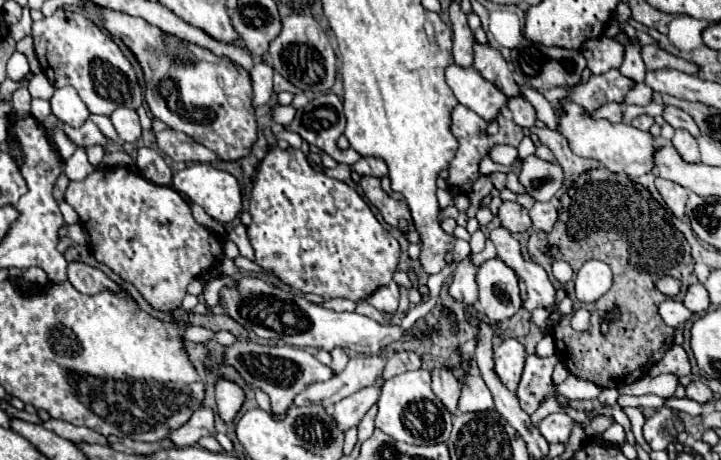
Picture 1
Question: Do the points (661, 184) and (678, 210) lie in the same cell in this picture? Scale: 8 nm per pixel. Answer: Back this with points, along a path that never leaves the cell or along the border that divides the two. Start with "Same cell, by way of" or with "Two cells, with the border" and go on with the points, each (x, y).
Same cell, by way of (673, 196)

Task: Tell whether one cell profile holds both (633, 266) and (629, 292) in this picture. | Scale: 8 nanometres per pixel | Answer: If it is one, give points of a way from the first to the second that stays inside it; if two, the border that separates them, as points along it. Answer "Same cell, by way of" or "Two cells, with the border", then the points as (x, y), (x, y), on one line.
Same cell, by way of (624, 279)

